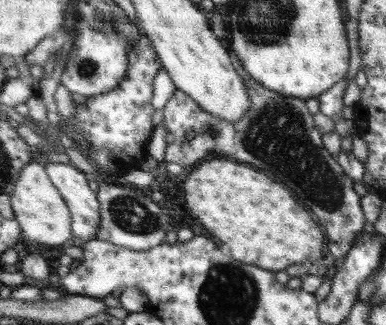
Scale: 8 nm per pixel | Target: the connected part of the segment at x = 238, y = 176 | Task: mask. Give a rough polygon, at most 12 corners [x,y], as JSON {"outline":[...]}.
{"outline":[[214,158],[187,207],[240,262],[276,274],[324,234],[286,188]]}

